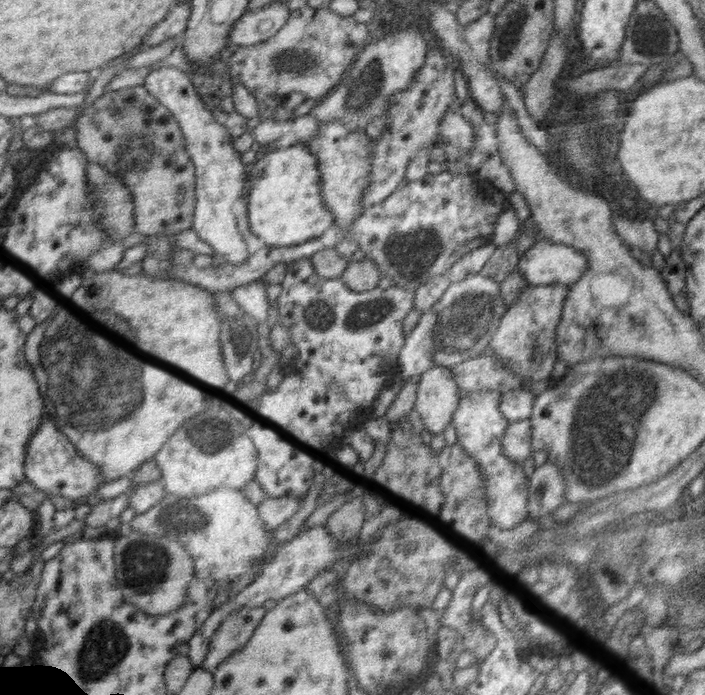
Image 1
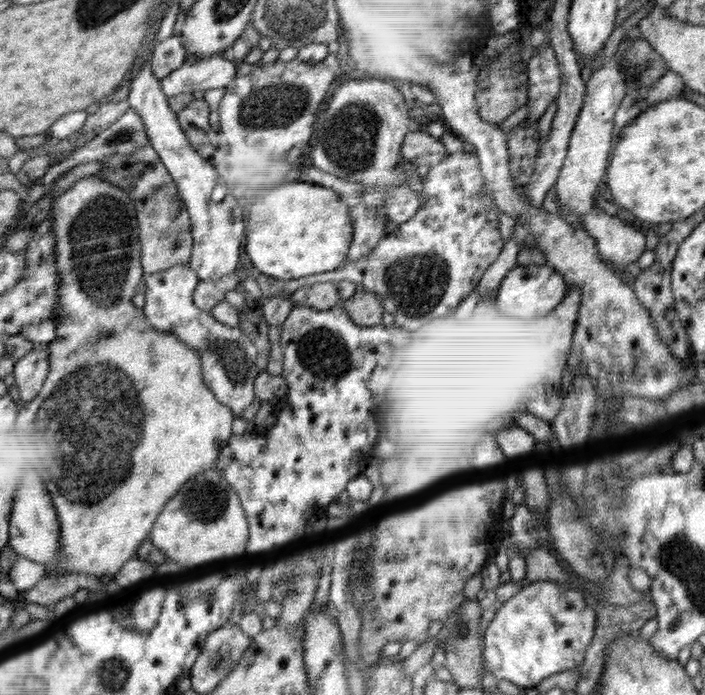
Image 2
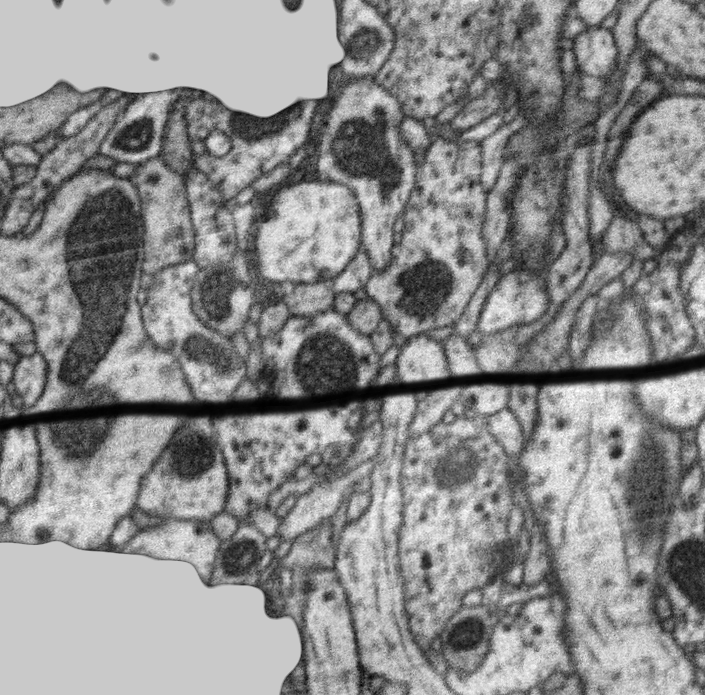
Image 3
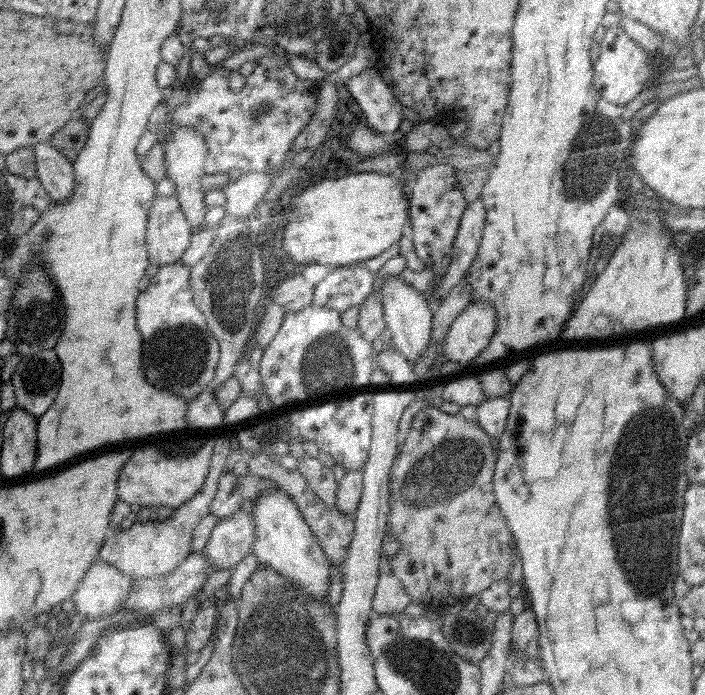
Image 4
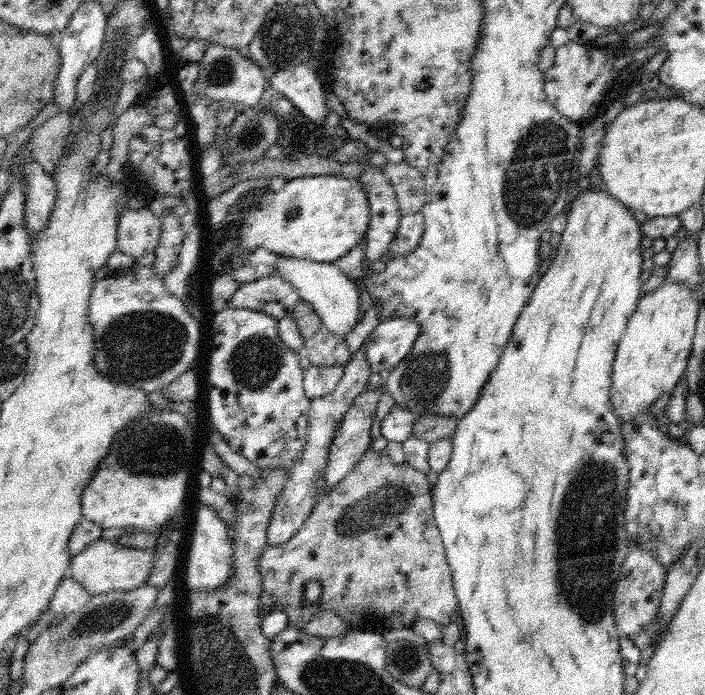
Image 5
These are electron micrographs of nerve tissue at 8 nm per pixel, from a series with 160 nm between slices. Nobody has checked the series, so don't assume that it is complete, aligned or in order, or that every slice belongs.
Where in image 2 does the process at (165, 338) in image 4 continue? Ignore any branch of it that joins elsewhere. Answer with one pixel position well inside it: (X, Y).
(228, 358)

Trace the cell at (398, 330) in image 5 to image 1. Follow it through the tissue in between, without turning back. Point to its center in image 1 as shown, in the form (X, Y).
(544, 262)

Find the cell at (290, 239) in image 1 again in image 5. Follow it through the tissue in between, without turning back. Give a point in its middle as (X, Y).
(317, 218)

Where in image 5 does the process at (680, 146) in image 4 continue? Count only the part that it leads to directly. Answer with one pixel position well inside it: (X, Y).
(658, 156)

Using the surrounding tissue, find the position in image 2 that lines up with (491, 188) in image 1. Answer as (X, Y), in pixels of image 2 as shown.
(481, 219)

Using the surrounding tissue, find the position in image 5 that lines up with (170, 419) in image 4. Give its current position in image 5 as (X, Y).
(136, 407)

